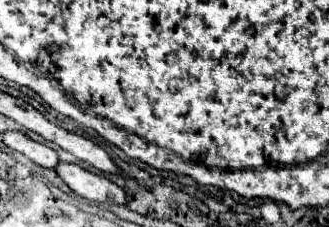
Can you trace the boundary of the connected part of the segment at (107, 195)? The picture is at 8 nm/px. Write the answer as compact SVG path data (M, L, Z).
M59 162L55 172L59 178L81 198L87 198L91 202L115 202L125 204L125 192L117 184L113 184L109 178L93 174L77 164Z

